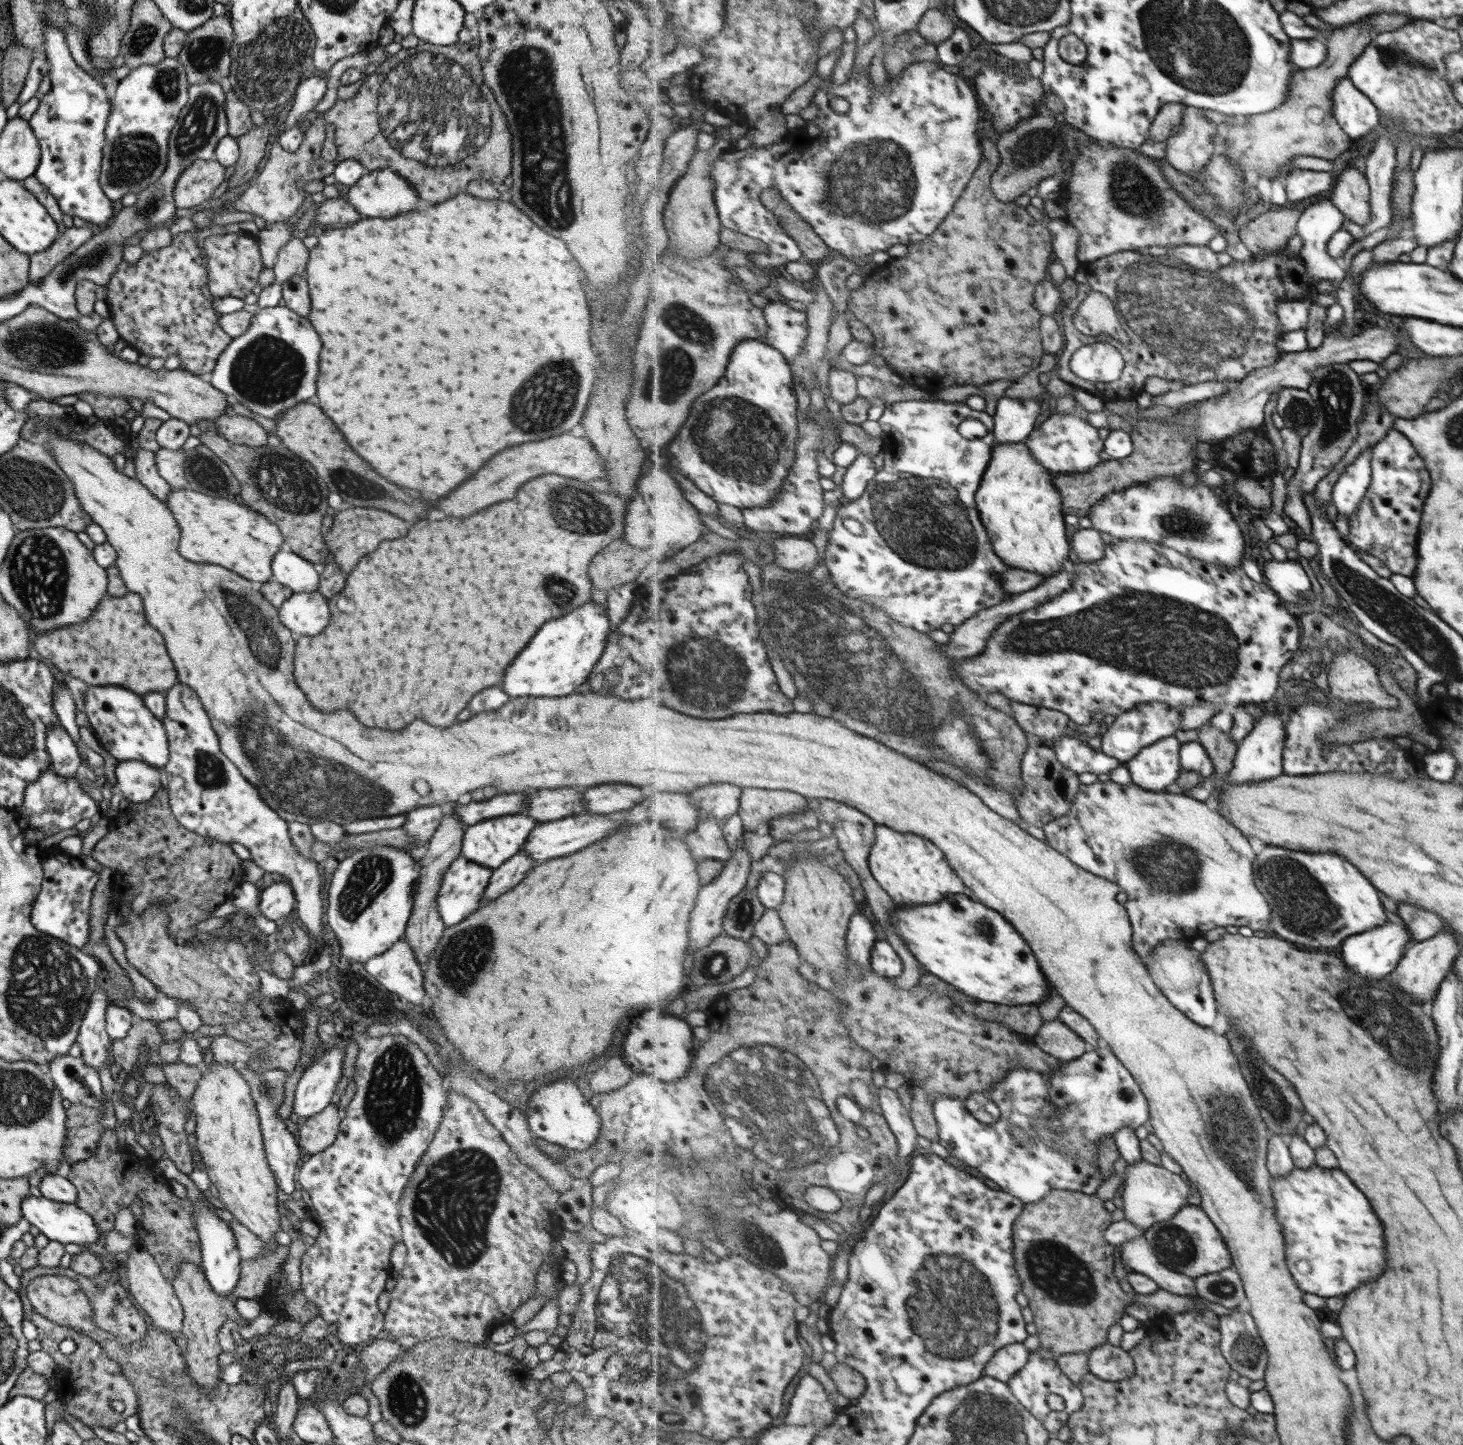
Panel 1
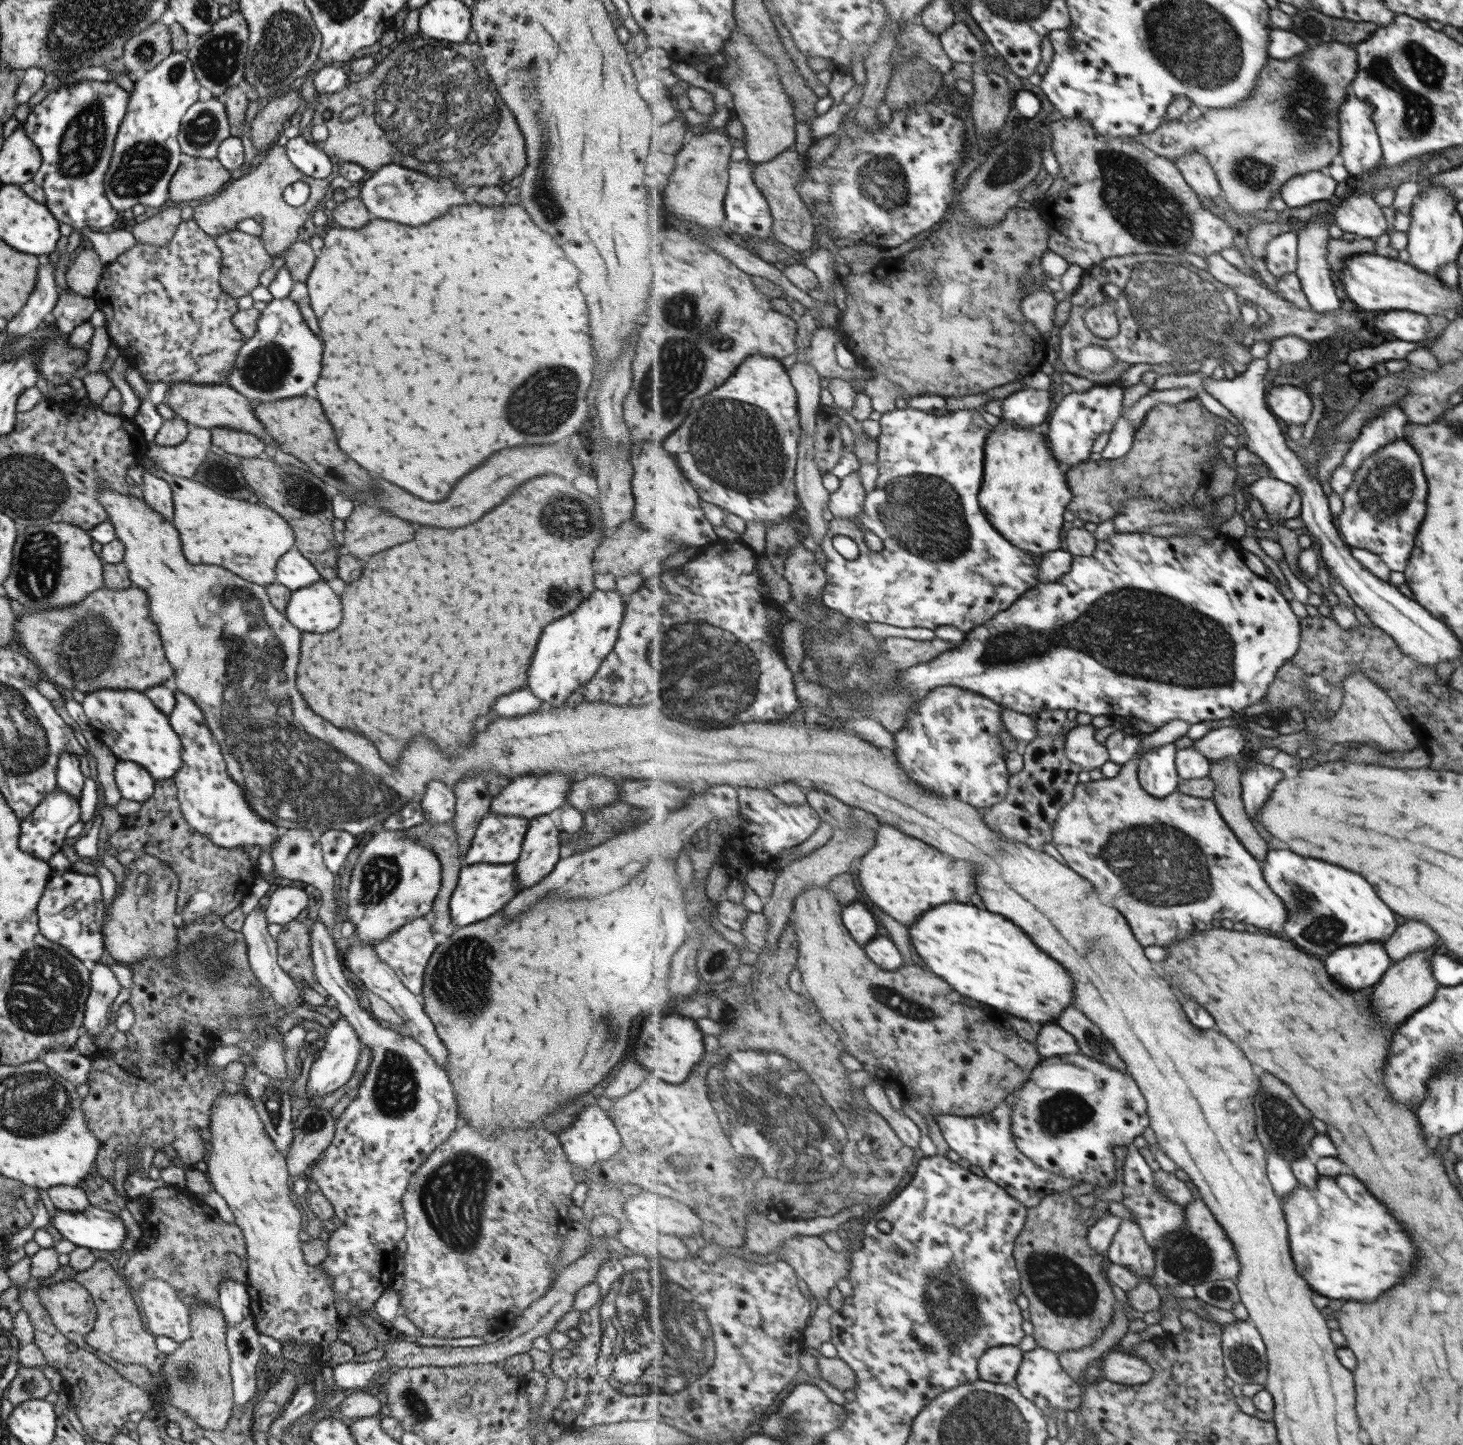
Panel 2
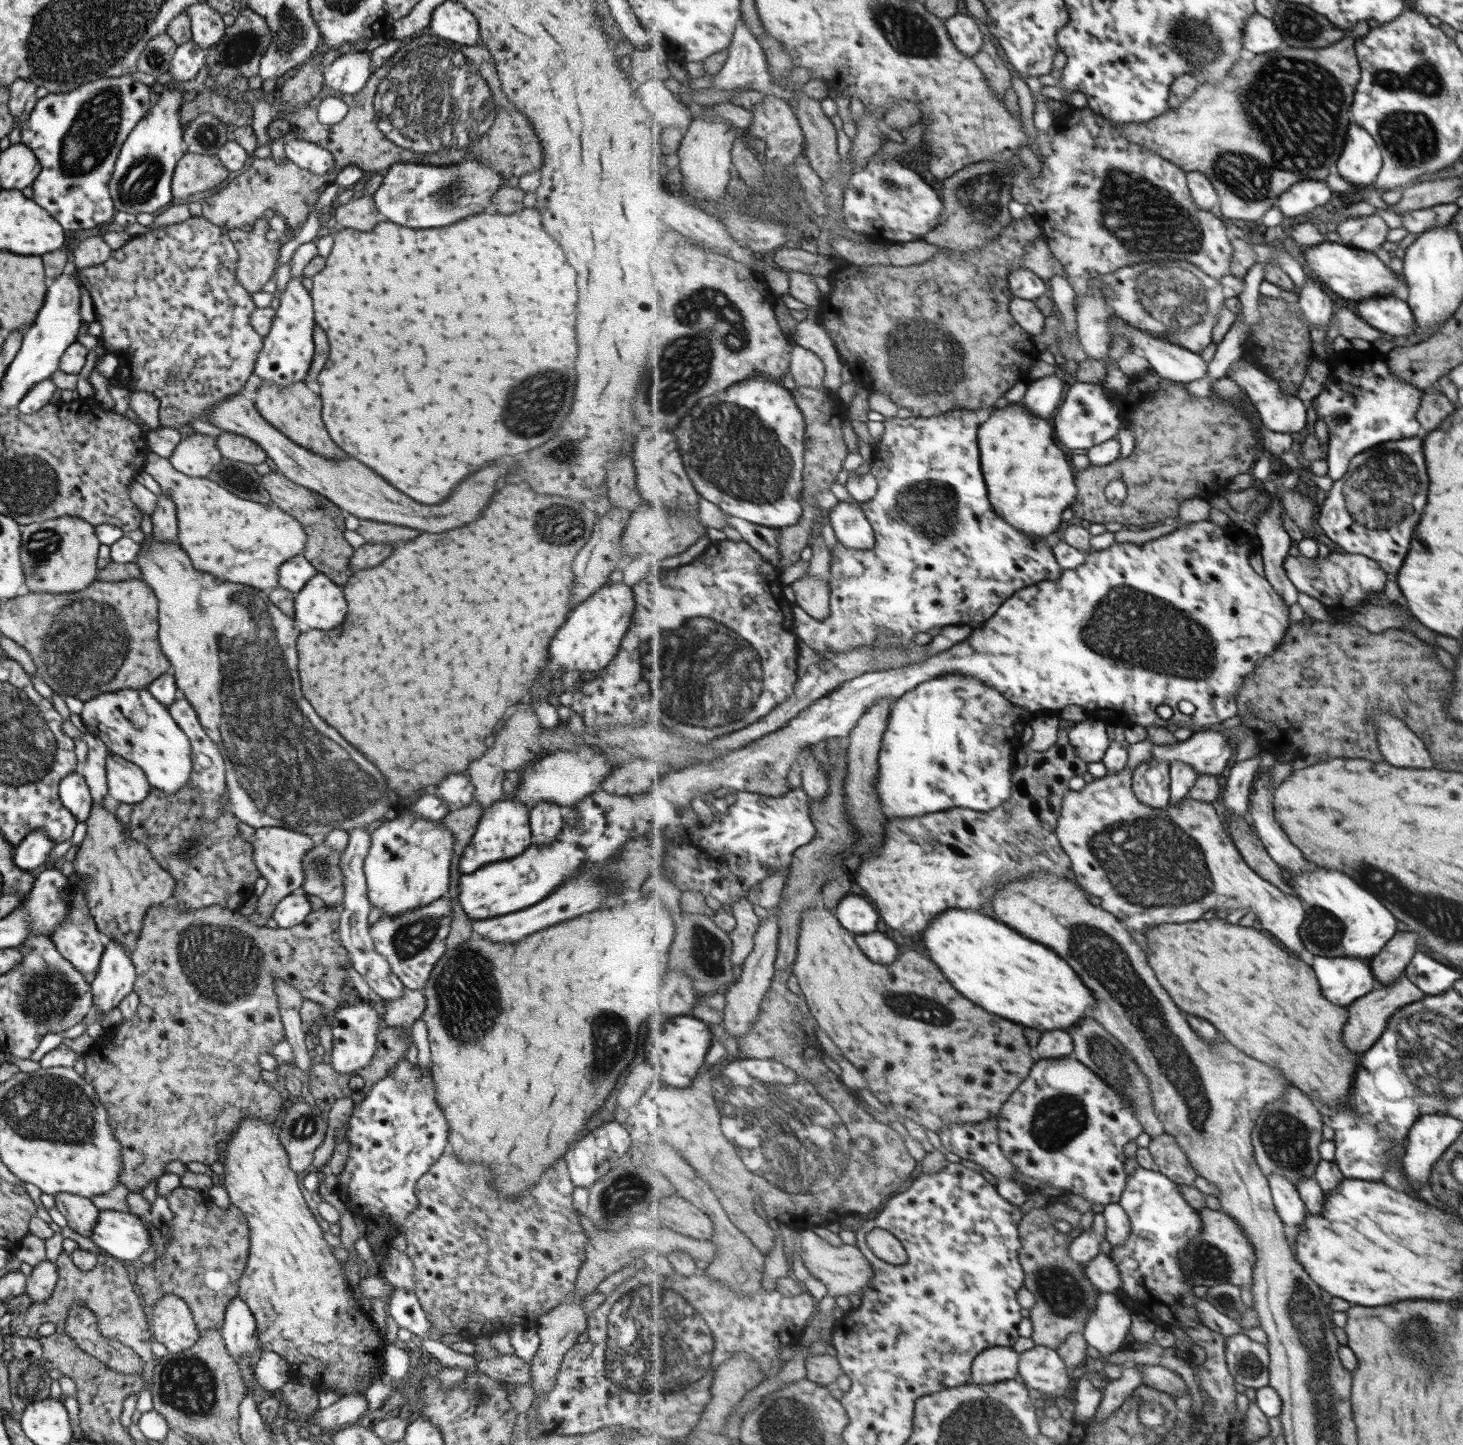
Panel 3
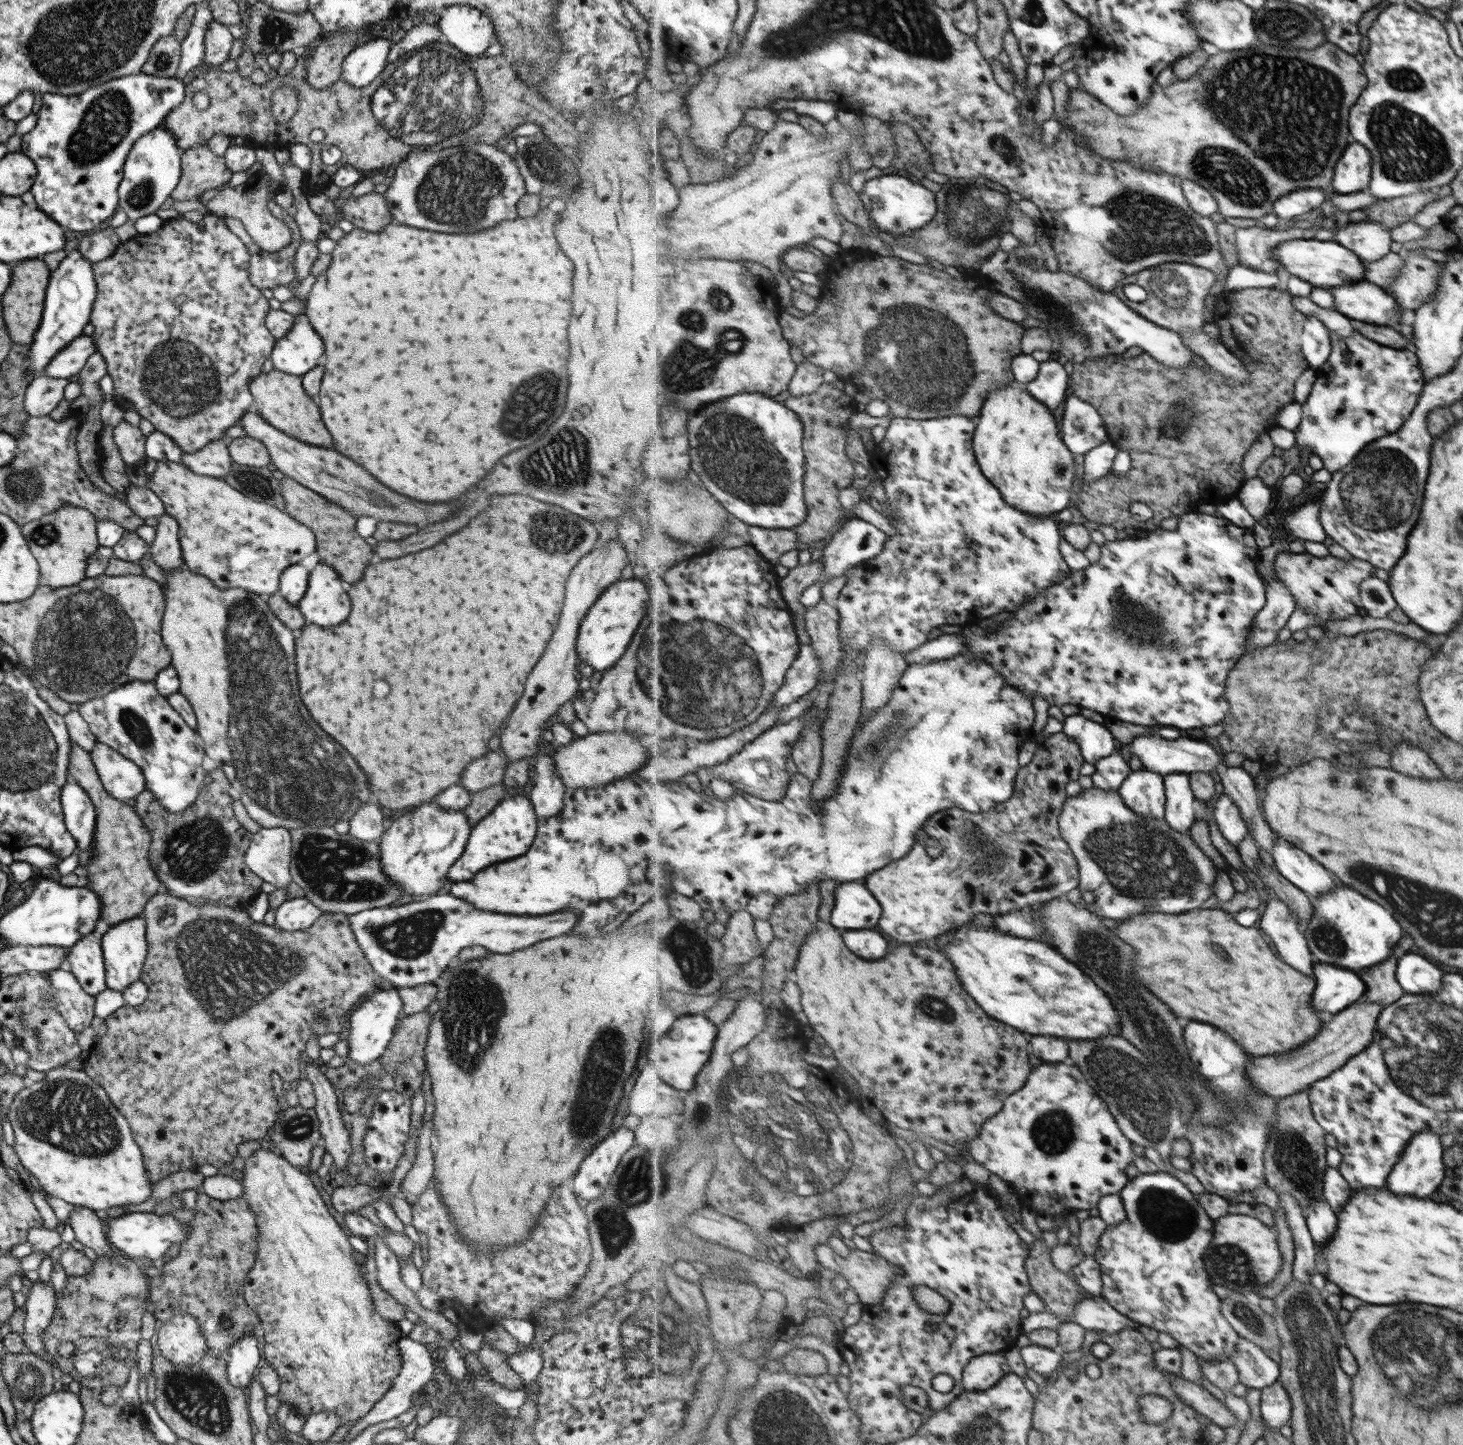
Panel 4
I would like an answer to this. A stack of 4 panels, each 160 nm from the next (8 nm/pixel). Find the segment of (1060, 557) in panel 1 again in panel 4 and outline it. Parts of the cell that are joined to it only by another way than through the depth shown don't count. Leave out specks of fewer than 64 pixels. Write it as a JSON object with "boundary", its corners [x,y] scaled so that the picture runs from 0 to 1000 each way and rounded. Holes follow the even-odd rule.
{"boundary":[[[694,264],[678,271],[671,285],[671,292],[666,303],[666,311],[672,326],[686,340],[689,349],[707,357],[719,357],[729,353],[731,348],[735,347],[736,344],[733,339],[737,320],[734,316],[735,313],[733,313],[729,305],[725,302],[725,296],[725,293],[723,293],[720,285],[706,273],[701,271],[701,266]]]}

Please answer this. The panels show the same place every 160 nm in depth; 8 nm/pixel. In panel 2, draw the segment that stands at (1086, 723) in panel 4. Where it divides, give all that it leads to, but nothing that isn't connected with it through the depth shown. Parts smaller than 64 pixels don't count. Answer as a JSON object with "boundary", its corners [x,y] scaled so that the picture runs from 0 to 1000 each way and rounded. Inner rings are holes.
{"boundary":[[[737,502],[729,510],[730,524],[741,534],[753,533],[759,527],[757,513],[752,513],[752,507],[747,502]]]}

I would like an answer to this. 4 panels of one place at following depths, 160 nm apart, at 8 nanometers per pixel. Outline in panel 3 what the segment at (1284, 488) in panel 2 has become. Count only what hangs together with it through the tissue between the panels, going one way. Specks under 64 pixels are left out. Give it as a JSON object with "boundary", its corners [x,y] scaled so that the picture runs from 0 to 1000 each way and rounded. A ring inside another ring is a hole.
{"boundary":[[[874,344],[869,345],[865,354],[859,361],[859,365],[861,367],[861,372],[864,374],[864,386],[865,386],[865,393],[867,393],[867,401],[872,404],[873,409],[878,413],[880,419],[884,419],[889,415],[889,408],[884,404],[880,399],[878,389],[882,385],[884,374],[880,370],[878,364],[878,349]]]}

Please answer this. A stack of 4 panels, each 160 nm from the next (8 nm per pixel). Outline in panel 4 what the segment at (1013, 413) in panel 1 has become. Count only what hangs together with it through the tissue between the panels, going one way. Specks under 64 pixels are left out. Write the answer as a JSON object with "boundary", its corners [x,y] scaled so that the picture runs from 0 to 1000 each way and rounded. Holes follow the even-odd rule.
{"boundary":[[[717,248],[712,251],[711,260],[701,267],[711,278],[718,282],[725,282],[725,280],[731,275],[731,259],[729,257],[727,252]]]}

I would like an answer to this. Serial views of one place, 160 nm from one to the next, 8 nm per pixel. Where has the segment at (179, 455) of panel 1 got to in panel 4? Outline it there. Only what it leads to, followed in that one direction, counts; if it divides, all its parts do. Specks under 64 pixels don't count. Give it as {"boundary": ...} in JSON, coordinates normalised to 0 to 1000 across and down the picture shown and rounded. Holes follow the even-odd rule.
{"boundary":[[[152,304],[144,304],[134,313],[125,313],[124,320],[134,328],[153,331],[160,320],[157,315],[154,307]]]}

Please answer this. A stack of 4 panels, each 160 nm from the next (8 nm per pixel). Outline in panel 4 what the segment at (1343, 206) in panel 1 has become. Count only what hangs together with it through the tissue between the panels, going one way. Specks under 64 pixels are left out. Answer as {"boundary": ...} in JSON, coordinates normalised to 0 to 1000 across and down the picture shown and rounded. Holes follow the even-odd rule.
{"boundary":[[[919,154],[914,157],[912,165],[926,174],[932,181],[946,179],[950,174],[951,160],[940,154]]]}

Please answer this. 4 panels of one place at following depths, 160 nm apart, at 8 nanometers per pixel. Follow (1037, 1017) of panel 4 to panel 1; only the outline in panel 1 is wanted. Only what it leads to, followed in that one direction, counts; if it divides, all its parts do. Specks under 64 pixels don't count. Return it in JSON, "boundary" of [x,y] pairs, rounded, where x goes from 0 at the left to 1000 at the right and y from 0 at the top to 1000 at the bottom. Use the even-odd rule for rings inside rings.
{"boundary":[[[656,619],[649,620],[643,626],[615,628],[611,635],[614,646],[618,648],[619,653],[623,656],[623,659],[631,667],[632,672],[639,674],[647,680],[651,680],[658,687],[666,691],[671,691],[674,693],[698,697],[703,695],[710,696],[711,692],[714,693],[718,690],[718,680],[712,673],[712,669],[707,662],[704,653],[700,651],[699,646],[697,643],[694,644],[694,640],[689,637],[686,632],[682,631],[671,624],[663,621],[663,619]]]}

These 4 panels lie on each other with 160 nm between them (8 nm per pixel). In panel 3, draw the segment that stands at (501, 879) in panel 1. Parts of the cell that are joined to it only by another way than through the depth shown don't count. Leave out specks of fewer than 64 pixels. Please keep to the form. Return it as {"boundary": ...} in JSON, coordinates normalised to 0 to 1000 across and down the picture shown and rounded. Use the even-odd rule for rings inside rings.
{"boundary":[[[368,555],[364,558],[361,565],[365,585],[372,585],[381,579],[385,572],[384,561],[385,559],[378,555]]]}

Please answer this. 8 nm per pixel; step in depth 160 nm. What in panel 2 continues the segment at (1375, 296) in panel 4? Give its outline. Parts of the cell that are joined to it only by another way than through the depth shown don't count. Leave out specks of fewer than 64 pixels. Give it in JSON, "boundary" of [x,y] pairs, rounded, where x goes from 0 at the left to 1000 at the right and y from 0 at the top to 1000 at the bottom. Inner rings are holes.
{"boundary":[[[943,215],[941,219],[941,226],[956,235],[968,237],[975,235],[977,223],[975,219],[968,216]]]}

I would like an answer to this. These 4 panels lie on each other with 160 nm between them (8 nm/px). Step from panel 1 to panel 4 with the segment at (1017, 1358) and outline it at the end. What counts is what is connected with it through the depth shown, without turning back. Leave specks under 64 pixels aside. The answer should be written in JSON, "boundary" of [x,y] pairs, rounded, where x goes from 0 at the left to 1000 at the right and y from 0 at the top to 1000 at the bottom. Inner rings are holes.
{"boundary":[[[675,936],[664,940],[660,949],[660,963],[673,963],[681,959],[688,952],[692,950],[692,945],[688,936]]]}

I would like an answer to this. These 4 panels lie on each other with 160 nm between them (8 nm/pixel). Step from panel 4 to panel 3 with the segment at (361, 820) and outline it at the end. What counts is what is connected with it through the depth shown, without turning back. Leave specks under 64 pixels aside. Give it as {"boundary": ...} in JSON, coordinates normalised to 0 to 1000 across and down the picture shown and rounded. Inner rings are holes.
{"boundary":[[[251,572],[239,574],[239,583],[234,590],[232,598],[235,606],[235,619],[234,624],[232,625],[232,647],[233,653],[239,659],[239,664],[240,664],[242,671],[250,678],[253,685],[258,688],[265,694],[274,691],[278,684],[275,680],[268,673],[264,662],[256,657],[255,649],[252,646],[252,633],[253,633],[255,626],[251,619],[252,615],[248,603],[248,597],[254,585],[254,578],[250,575]]]}

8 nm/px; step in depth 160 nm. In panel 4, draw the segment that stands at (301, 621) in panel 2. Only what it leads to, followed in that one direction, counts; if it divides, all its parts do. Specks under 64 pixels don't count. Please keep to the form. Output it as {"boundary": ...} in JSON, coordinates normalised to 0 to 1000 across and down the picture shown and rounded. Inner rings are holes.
{"boundary":[[[219,388],[213,394],[208,412],[203,419],[209,431],[216,432],[216,433],[230,433],[230,432],[235,430],[239,425],[239,414],[238,414],[235,406],[237,404],[230,398],[230,396],[226,392]]]}

